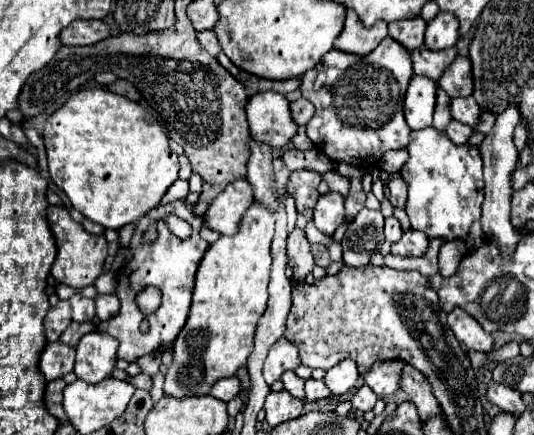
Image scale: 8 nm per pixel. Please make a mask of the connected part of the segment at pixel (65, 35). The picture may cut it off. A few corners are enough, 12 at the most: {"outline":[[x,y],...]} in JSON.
{"outline":[[76,20],[60,32],[66,46],[90,46],[110,36],[102,20]]}

